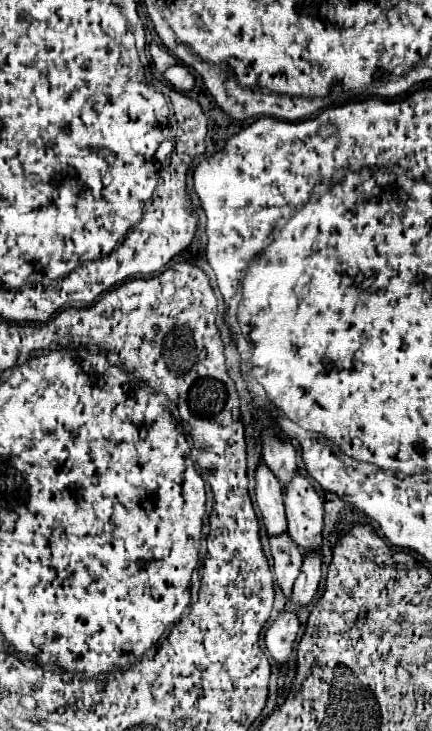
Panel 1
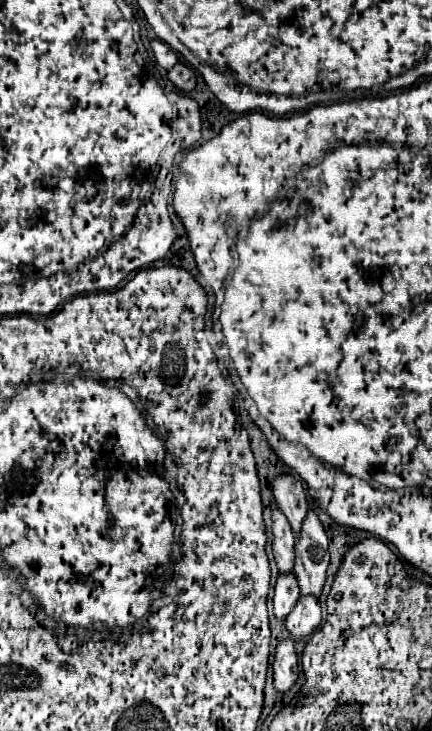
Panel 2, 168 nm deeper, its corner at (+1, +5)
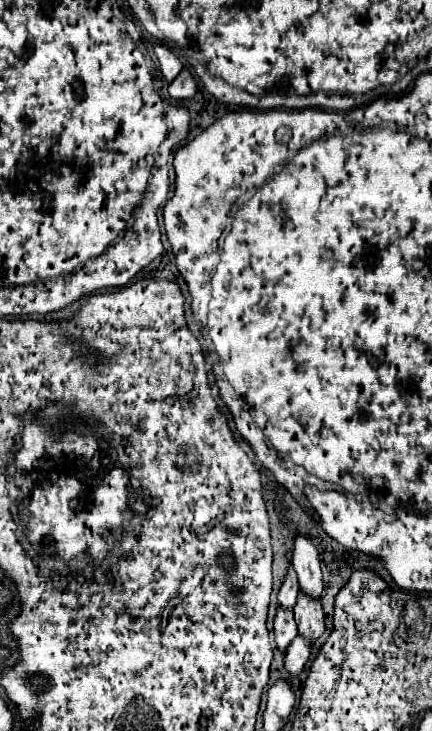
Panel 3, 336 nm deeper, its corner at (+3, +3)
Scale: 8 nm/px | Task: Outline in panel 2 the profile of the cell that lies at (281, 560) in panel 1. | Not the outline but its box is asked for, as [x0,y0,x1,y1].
[273,573,299,621]

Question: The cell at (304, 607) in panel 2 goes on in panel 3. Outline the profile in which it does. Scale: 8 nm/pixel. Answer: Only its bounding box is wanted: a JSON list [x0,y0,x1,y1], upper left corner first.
[285,635,311,675]

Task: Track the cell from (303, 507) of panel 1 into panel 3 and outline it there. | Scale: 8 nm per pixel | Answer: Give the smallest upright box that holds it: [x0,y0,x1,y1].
[293,593,325,641]

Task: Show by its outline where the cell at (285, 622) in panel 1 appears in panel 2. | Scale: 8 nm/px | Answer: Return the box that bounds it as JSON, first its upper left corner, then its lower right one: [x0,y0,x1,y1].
[273,639,299,695]

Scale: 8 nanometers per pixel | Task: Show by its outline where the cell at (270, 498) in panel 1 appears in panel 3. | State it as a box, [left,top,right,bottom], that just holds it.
[279,563,299,609]

